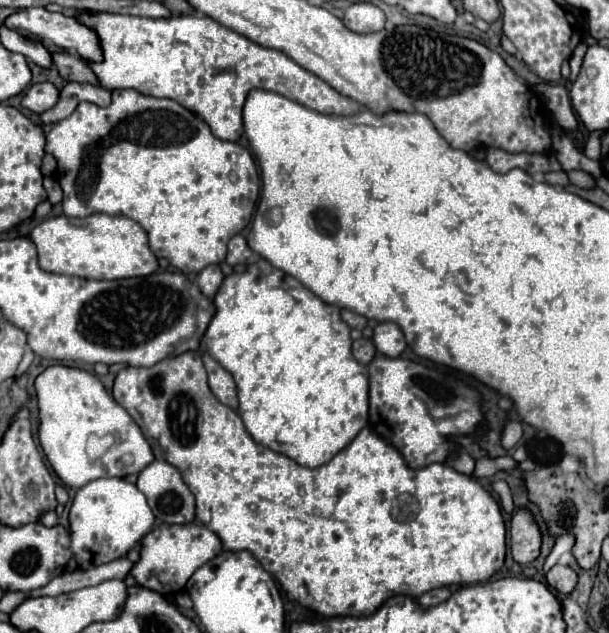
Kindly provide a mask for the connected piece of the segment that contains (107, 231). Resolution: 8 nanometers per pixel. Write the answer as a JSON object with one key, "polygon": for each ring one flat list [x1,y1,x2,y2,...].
{"polygon":[[91,214,87,218,47,218,37,224,29,238,37,246,39,266,45,272,95,280,119,280,147,276,157,270,157,258,147,244,147,232,127,216]]}

